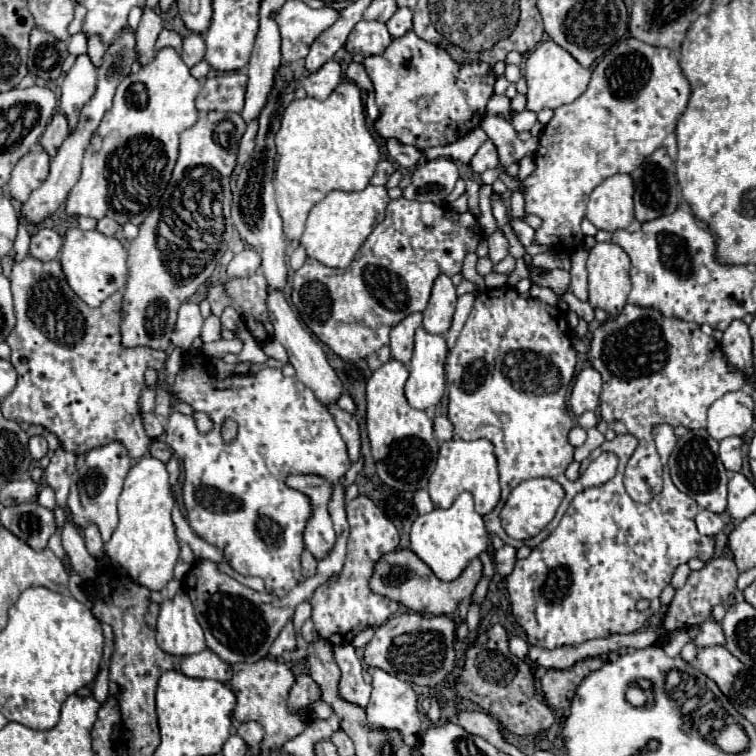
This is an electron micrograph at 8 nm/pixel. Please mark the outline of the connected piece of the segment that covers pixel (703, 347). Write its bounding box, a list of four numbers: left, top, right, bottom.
[587,305,745,503]

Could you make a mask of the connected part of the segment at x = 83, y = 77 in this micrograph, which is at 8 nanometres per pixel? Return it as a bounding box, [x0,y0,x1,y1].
[61,55,97,131]

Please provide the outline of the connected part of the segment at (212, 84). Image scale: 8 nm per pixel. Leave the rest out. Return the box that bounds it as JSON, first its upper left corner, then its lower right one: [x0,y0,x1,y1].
[197,71,247,111]

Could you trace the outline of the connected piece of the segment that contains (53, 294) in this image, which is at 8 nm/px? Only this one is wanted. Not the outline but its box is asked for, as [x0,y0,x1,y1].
[1,257,167,461]

